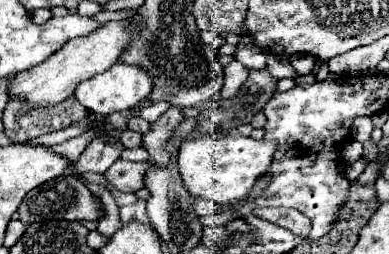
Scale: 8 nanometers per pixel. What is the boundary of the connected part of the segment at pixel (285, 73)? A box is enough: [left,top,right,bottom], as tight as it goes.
[266,55,296,79]

